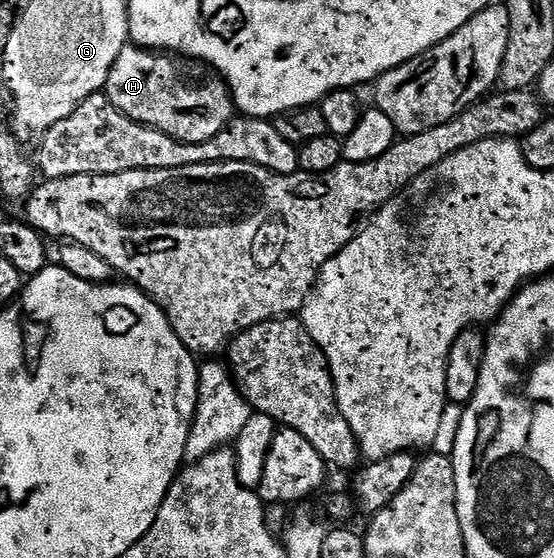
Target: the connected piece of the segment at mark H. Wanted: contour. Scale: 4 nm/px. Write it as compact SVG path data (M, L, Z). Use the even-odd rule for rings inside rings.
M138 45L125 46L121 53L117 53L117 61L113 61L113 69L109 69L105 93L109 101L113 101L113 105L117 105L117 109L133 121L144 123L146 127L157 129L182 143L200 143L209 141L209 137L217 137L217 133L225 129L237 111L227 82L207 64L178 53L164 53Z

